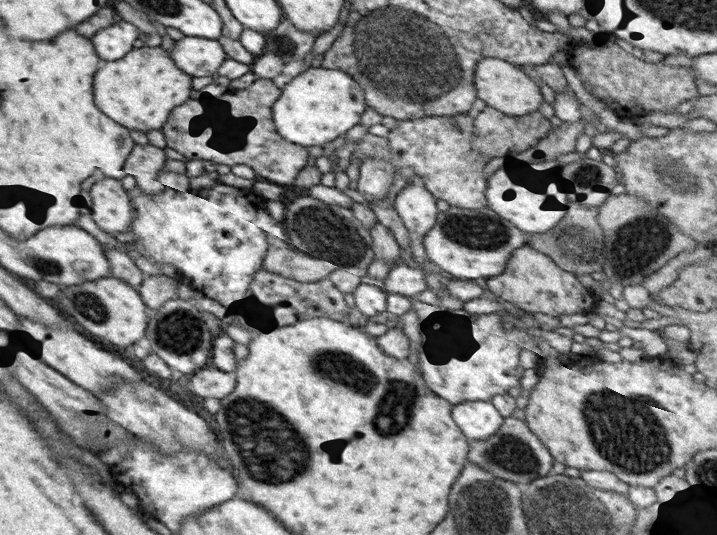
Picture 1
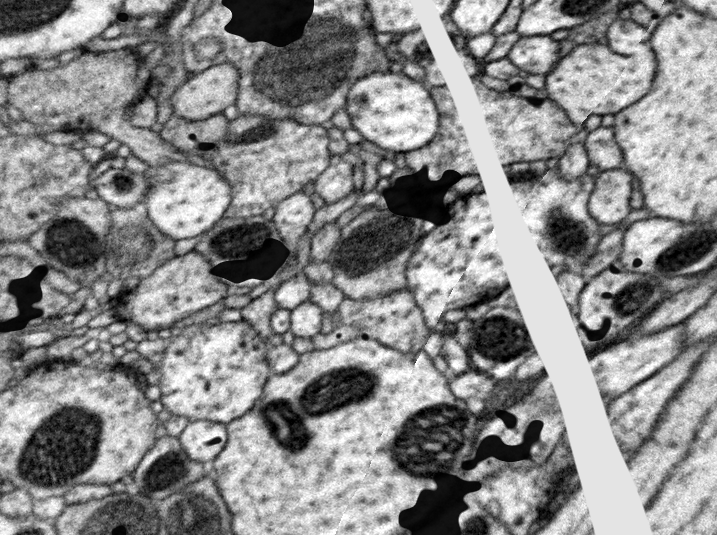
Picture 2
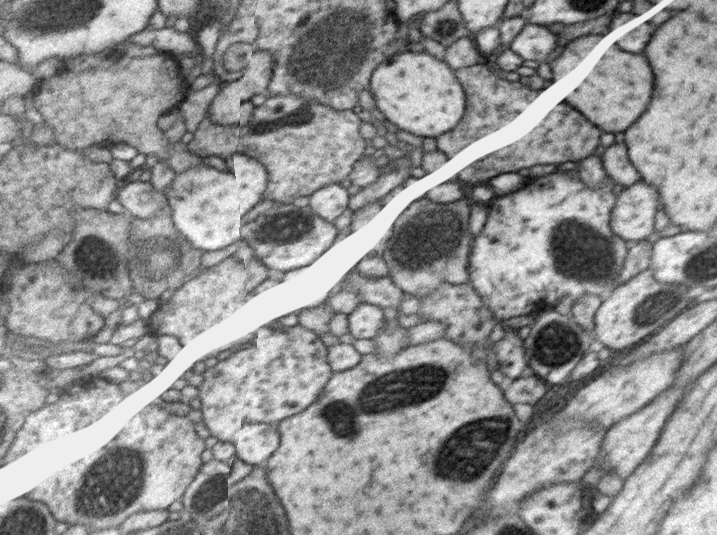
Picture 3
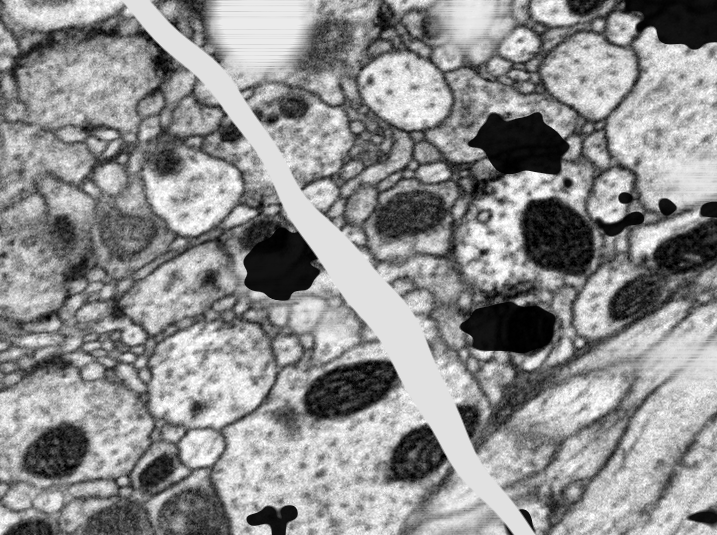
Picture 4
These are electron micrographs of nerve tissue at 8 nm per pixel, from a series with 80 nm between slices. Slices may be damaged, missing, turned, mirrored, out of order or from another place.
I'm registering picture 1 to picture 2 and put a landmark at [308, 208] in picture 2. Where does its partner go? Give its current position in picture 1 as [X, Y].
[403, 200]

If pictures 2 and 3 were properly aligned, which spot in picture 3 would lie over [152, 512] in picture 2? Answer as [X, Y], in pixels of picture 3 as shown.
[205, 534]

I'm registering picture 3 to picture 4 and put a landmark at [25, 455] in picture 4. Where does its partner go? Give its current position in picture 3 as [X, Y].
[80, 493]

